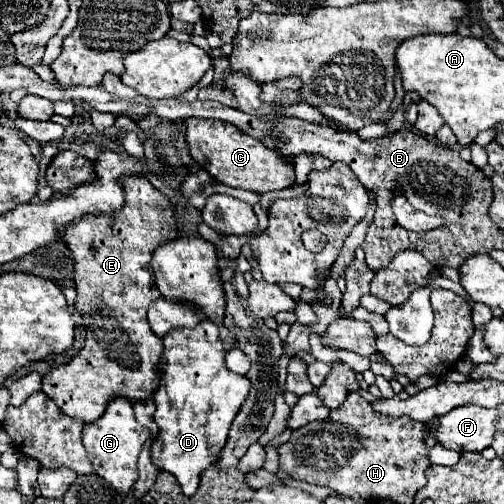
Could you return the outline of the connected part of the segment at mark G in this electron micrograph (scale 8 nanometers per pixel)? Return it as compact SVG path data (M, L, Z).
M114 397L106 405L104 415L96 421L84 423L84 429L82 429L84 447L86 447L88 457L92 461L94 473L98 477L102 477L104 481L108 481L120 493L128 493L132 489L132 485L136 483L136 479L138 479L136 461L138 461L138 455L140 455L144 443L150 437L152 437L152 433L134 419L132 403L126 397Z

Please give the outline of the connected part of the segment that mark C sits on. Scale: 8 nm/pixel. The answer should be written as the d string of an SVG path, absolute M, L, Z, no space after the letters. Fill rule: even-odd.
M186 117L182 123L186 125L186 143L192 159L216 181L254 193L280 191L294 185L294 167L290 163L284 163L278 153L266 149L258 139L246 135L238 127L228 125L220 119L200 117Z

